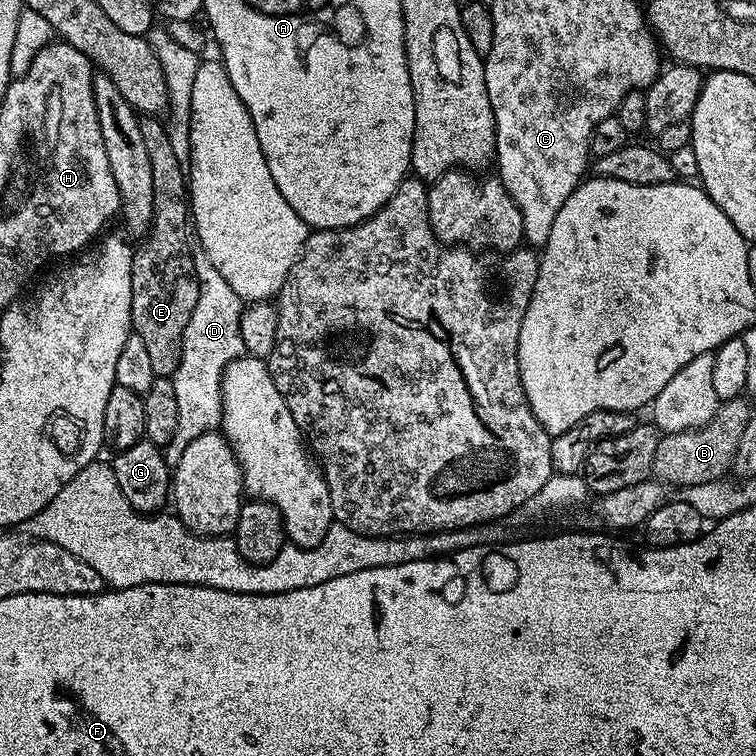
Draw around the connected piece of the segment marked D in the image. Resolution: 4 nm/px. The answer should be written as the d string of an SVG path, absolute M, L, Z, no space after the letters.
M193 251L198 286L198 302L194 305L194 314L190 314L190 322L186 322L186 330L182 338L182 358L178 370L170 378L174 382L174 395L178 401L178 430L174 430L174 438L163 449L169 465L174 466L178 458L182 458L182 450L194 442L194 438L202 438L202 434L215 432L220 428L222 410L222 378L226 366L238 357L245 355L242 342L240 319L246 307L245 301L230 290L226 278L214 270L210 258L202 251Z

